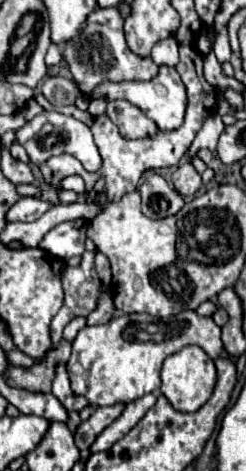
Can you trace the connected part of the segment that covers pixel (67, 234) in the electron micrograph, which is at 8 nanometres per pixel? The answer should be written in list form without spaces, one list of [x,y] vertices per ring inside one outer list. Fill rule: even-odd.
[[[83,219],[59,223],[41,239],[39,249],[47,251],[63,261],[67,261],[73,255],[83,255],[85,239],[87,239],[85,231],[81,231],[83,225],[85,225]]]

